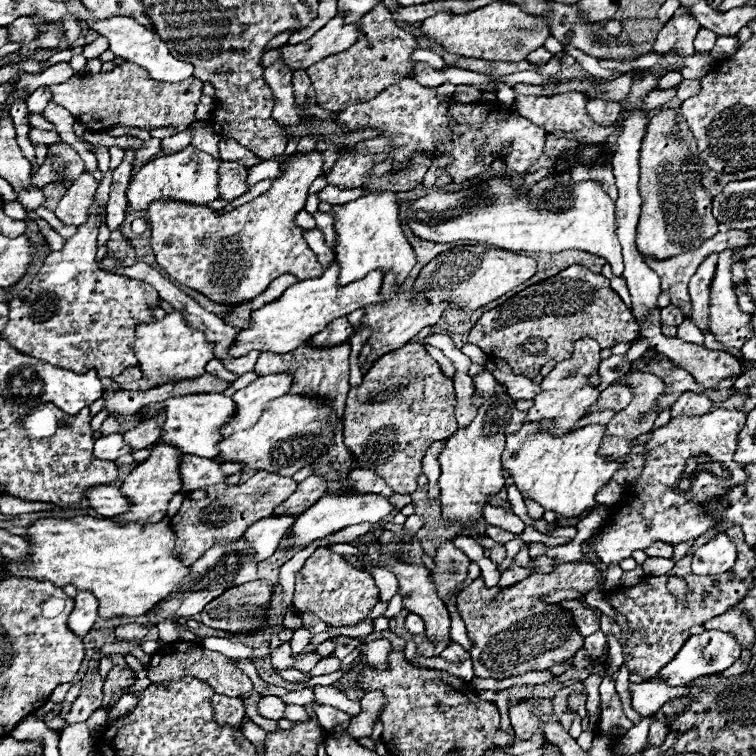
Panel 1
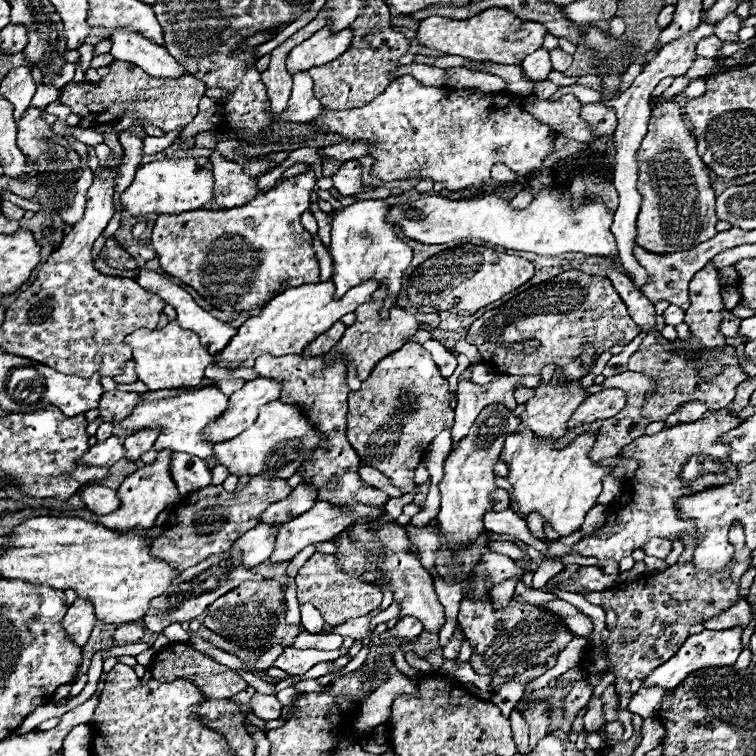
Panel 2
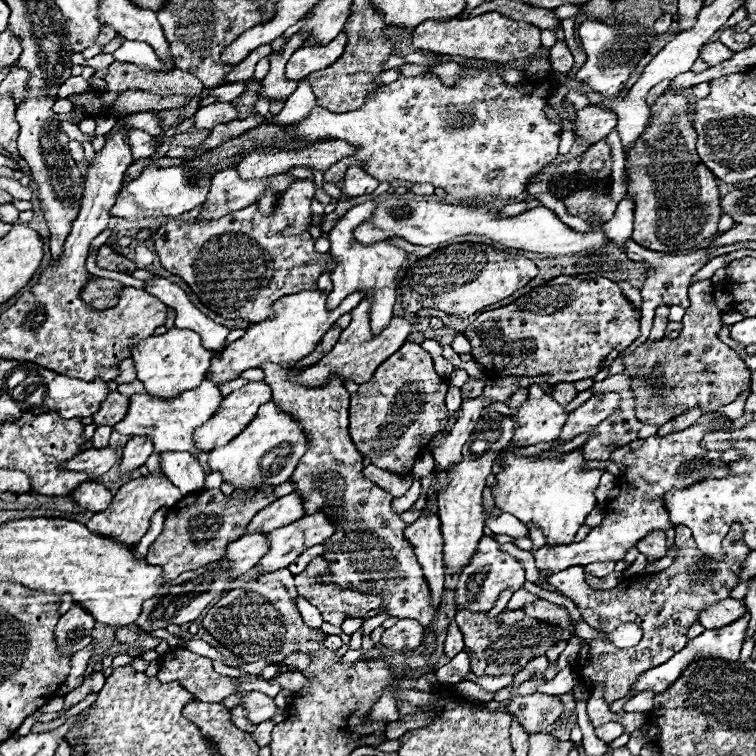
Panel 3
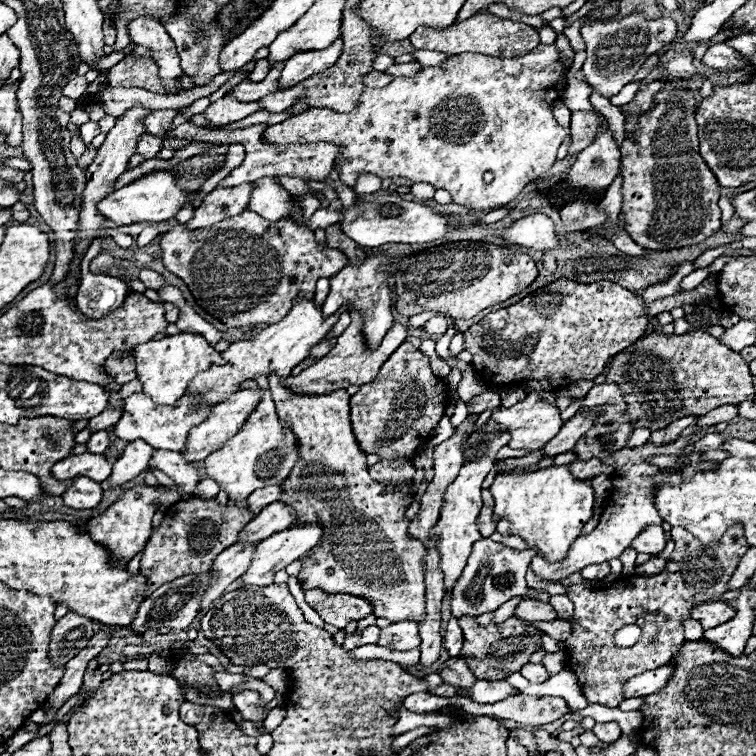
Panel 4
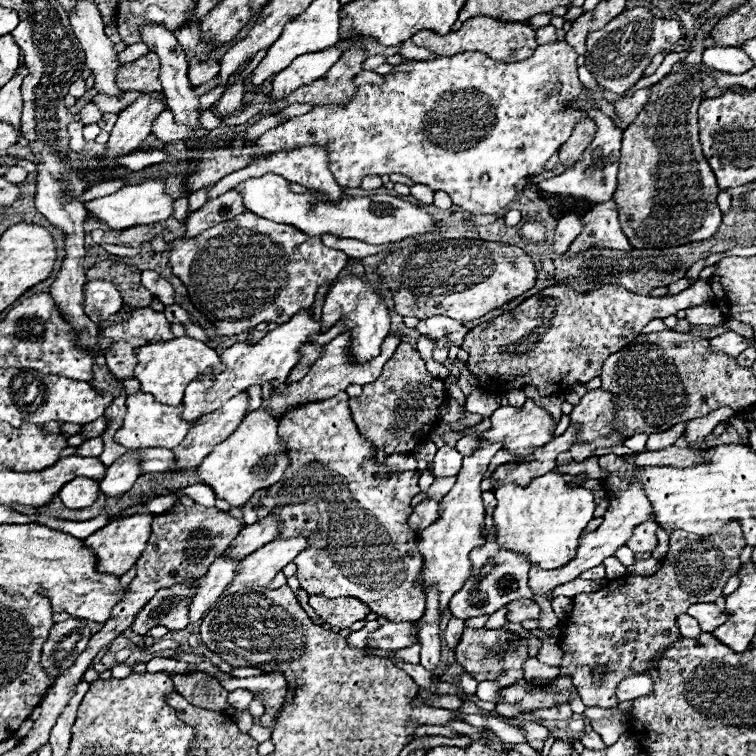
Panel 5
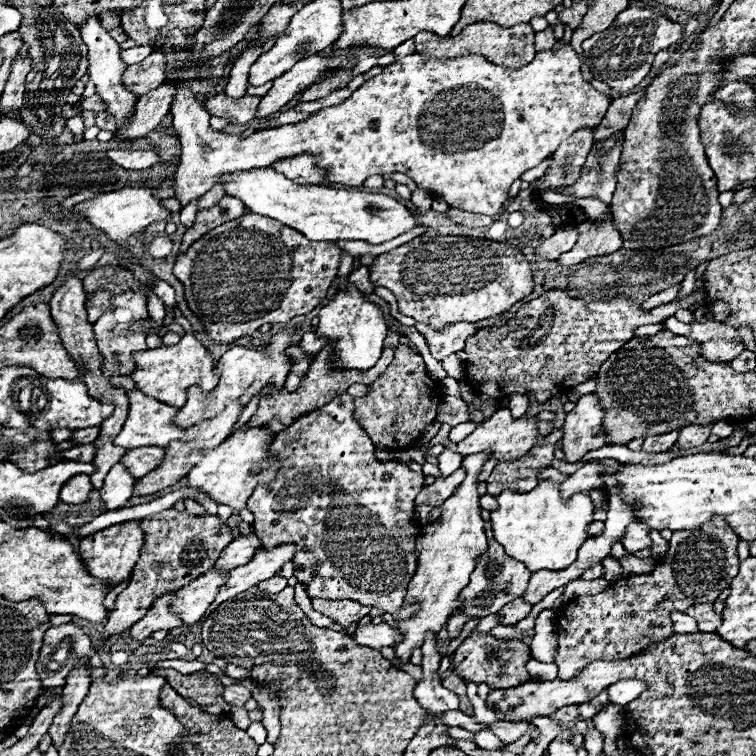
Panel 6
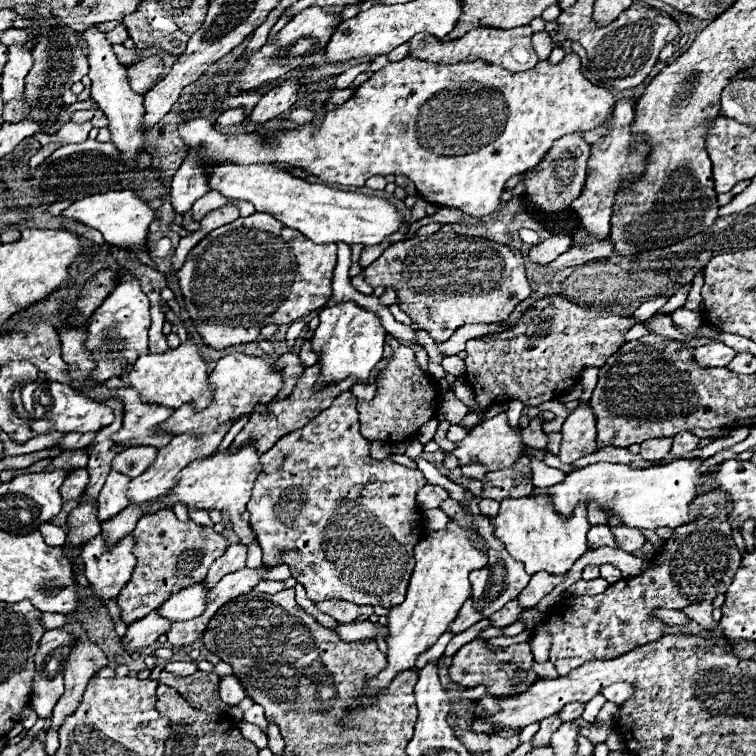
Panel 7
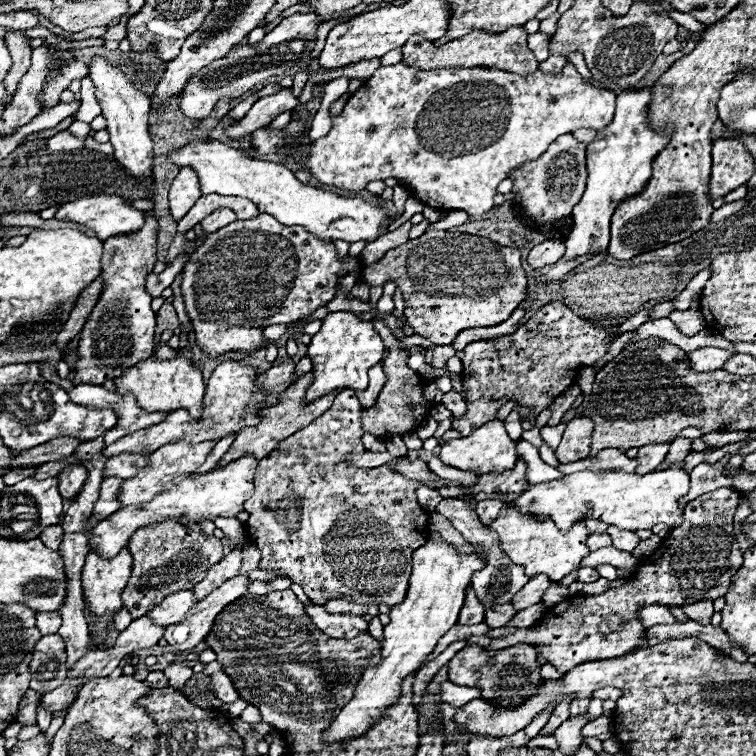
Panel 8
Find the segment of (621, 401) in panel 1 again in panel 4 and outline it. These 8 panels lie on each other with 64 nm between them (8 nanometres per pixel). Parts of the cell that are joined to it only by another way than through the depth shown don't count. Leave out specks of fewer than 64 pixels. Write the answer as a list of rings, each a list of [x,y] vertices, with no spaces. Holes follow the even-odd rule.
[[[582,414],[582,416],[572,416],[562,428],[560,432],[542,448],[542,456],[544,458],[554,458],[562,452],[568,452],[574,448],[576,440],[580,440],[580,436],[592,426],[594,416],[592,414]]]

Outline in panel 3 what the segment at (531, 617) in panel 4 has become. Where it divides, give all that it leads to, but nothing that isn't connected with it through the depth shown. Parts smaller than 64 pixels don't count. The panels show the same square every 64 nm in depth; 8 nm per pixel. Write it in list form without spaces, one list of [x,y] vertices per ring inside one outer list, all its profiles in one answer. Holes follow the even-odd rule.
[[[536,600],[536,602],[532,602],[532,604],[526,604],[522,610],[526,612],[526,616],[532,616],[532,618],[536,618],[536,620],[556,622],[556,624],[560,624],[560,626],[564,626],[564,628],[572,628],[572,630],[576,628],[574,622],[570,622],[568,612],[566,612],[564,608],[552,604],[552,602]]]

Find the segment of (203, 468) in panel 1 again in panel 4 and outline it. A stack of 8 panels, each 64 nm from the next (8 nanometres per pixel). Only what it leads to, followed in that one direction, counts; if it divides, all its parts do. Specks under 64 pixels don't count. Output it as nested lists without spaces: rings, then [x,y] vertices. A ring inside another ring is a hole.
[[[154,450],[150,458],[150,468],[158,468],[164,474],[168,474],[176,486],[180,486],[186,494],[194,490],[194,486],[200,482],[196,468],[184,460],[180,452],[168,452],[168,450]]]

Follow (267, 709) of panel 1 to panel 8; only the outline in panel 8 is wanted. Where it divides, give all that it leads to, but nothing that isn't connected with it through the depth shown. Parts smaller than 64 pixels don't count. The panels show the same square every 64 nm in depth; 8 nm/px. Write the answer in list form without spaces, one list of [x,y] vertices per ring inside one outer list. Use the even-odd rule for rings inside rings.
[[[214,672],[214,674],[210,674],[210,682],[212,682],[212,688],[210,688],[210,690],[212,690],[212,694],[214,694],[218,700],[222,700],[222,702],[226,702],[226,704],[238,700],[236,688],[232,686],[232,680],[230,680],[224,672]]]

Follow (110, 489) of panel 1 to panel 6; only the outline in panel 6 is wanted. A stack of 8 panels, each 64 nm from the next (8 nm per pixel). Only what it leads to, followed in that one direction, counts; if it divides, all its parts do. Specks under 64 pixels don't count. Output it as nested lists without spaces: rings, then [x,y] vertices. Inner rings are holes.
[[[78,474],[68,480],[62,490],[60,490],[60,500],[66,504],[84,504],[92,492],[90,476],[88,474]]]

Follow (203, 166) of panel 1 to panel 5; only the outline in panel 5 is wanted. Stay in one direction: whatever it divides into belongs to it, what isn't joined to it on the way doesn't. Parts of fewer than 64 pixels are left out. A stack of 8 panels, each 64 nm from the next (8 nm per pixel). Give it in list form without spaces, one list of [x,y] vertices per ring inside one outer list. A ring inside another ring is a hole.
[[[150,180],[144,184],[136,184],[136,186],[124,186],[118,192],[108,194],[104,198],[84,202],[84,208],[90,212],[92,218],[110,226],[110,230],[114,230],[114,232],[120,232],[120,230],[128,230],[134,226],[152,224],[152,222],[170,218],[172,216],[172,198],[168,194],[164,194],[162,180]]]

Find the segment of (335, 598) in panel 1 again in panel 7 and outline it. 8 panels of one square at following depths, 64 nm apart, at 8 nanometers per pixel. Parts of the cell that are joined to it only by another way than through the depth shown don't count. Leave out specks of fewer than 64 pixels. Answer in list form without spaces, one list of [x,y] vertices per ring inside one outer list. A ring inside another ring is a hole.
[[[324,600],[316,604],[320,612],[332,616],[334,620],[358,620],[364,616],[372,616],[372,606],[358,606],[352,602],[338,602],[338,600]]]

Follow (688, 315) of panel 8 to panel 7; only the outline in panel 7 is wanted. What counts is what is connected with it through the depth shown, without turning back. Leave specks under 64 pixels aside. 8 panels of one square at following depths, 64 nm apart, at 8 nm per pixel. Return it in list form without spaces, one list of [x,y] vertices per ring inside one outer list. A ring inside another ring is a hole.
[[[678,308],[670,316],[672,316],[672,320],[674,320],[676,326],[680,326],[680,328],[684,328],[688,332],[696,332],[704,324],[702,314],[692,312],[692,310],[686,310],[686,308]]]

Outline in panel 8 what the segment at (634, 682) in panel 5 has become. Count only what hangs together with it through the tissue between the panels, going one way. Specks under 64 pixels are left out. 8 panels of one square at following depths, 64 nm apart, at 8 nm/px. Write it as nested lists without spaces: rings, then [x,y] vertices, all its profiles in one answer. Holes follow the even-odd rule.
[[[606,686],[606,688],[598,688],[592,692],[592,698],[600,698],[600,700],[618,700],[622,696],[622,692],[618,688]]]

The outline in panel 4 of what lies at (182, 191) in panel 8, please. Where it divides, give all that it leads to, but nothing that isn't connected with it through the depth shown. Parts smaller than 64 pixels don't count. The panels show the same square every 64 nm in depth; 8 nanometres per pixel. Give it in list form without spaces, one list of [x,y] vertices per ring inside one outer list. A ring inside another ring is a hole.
[[[140,16],[130,22],[128,34],[132,42],[146,46],[154,60],[160,66],[160,80],[166,86],[166,94],[182,94],[184,88],[180,86],[180,76],[184,74],[180,66],[180,56],[176,52],[176,44],[164,30],[164,26],[150,16]],[[538,44],[528,56],[522,56],[522,58],[490,58],[490,56],[484,56],[484,54],[476,54],[476,52],[464,52],[464,54],[456,54],[456,56],[450,56],[448,60],[440,62],[438,66],[422,66],[422,70],[414,76],[396,76],[388,86],[384,88],[364,88],[356,108],[352,112],[334,112],[330,108],[308,108],[306,112],[290,118],[290,120],[284,120],[280,124],[272,124],[268,126],[268,130],[262,134],[262,142],[264,144],[274,144],[274,146],[286,146],[286,144],[310,144],[310,142],[330,142],[330,144],[338,144],[340,146],[340,154],[336,156],[334,160],[334,166],[338,168],[338,176],[340,180],[346,184],[346,186],[354,186],[356,184],[356,178],[358,174],[362,172],[368,172],[368,174],[374,174],[378,178],[408,178],[412,182],[426,182],[426,184],[432,184],[436,190],[438,188],[444,188],[452,194],[452,200],[460,206],[466,206],[468,210],[474,210],[474,212],[488,212],[492,208],[502,208],[506,206],[508,202],[512,202],[528,182],[540,178],[546,170],[552,168],[554,160],[556,160],[556,152],[558,152],[558,146],[566,140],[568,132],[564,126],[560,126],[552,114],[552,106],[554,102],[562,100],[564,98],[564,92],[568,88],[568,72],[570,68],[566,66],[564,62],[564,56],[556,50],[556,44]],[[486,172],[492,172],[494,174],[494,180],[490,184],[486,184],[482,180],[482,176]]]

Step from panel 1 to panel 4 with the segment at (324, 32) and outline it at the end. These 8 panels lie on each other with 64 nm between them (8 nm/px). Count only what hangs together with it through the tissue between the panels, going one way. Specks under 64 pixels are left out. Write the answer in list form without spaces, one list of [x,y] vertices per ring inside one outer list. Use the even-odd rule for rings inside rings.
[[[336,40],[336,44],[332,44],[326,50],[308,50],[292,56],[284,66],[286,70],[282,70],[278,78],[278,86],[292,88],[310,76],[322,74],[324,70],[336,64],[336,60],[342,54],[342,48],[344,48],[342,40]]]

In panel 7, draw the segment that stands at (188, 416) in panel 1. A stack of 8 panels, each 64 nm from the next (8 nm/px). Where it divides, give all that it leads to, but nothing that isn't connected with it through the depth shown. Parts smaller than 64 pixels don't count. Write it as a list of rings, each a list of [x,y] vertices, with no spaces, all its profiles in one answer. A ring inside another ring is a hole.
[[[96,386],[90,390],[78,388],[78,392],[86,398],[92,398],[94,402],[104,402],[104,400],[122,400],[124,404],[124,426],[118,430],[118,442],[136,438],[138,446],[164,446],[172,436],[152,436],[152,428],[162,424],[168,416],[172,416],[172,408],[164,406],[152,406],[152,404],[142,404],[140,396],[132,388],[118,388],[118,390],[108,390],[106,386]]]

